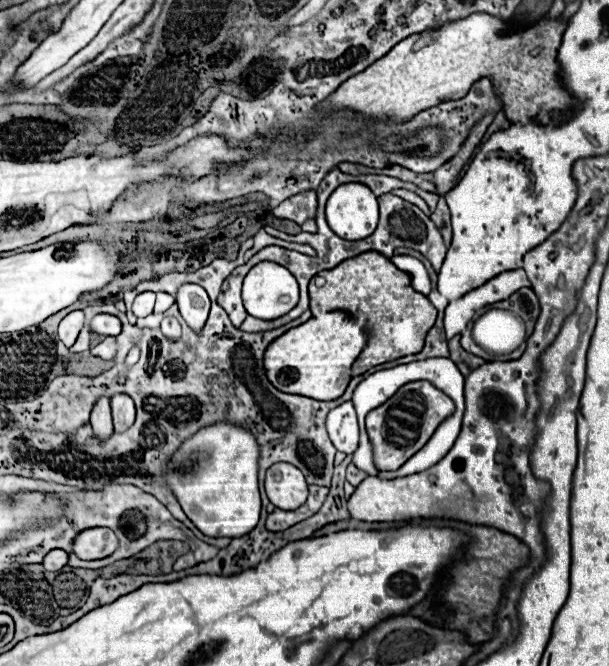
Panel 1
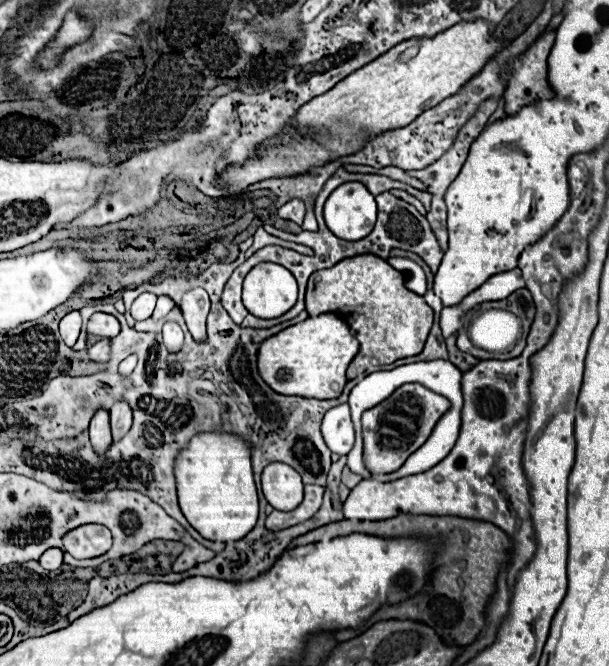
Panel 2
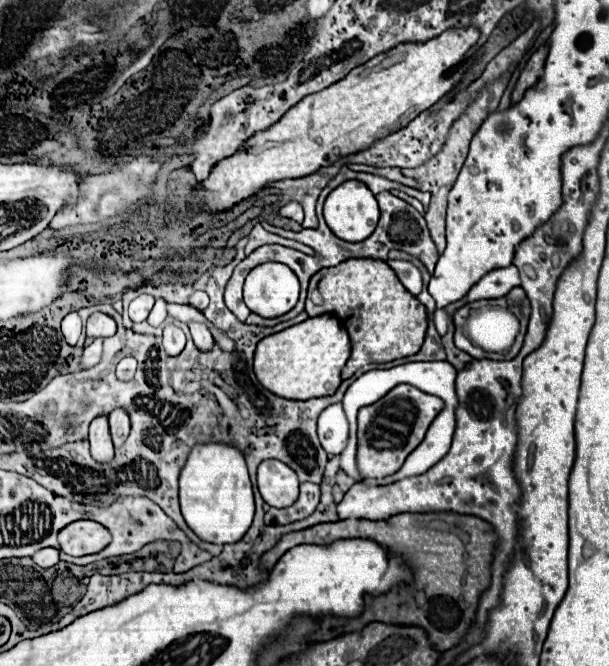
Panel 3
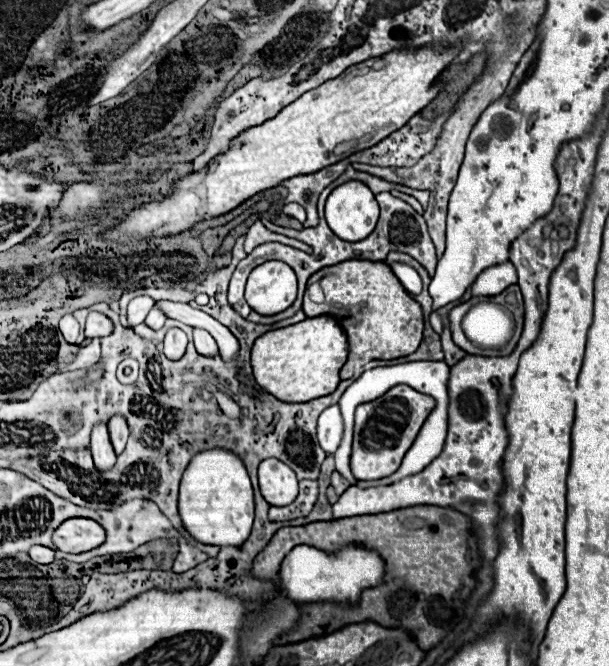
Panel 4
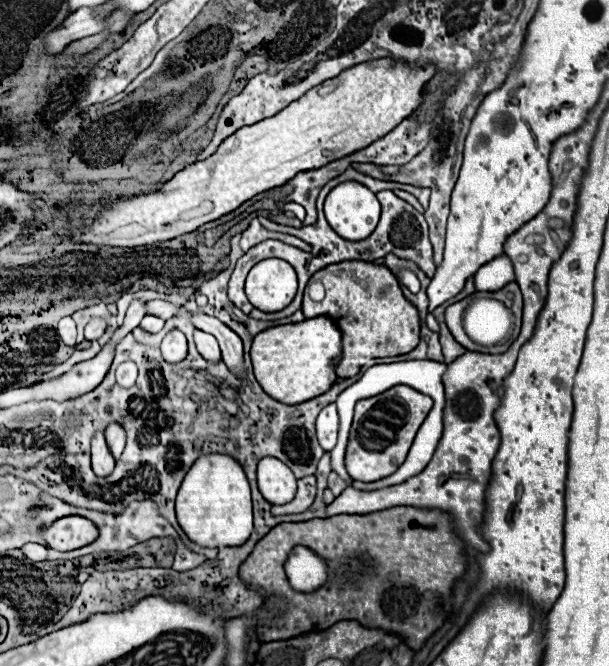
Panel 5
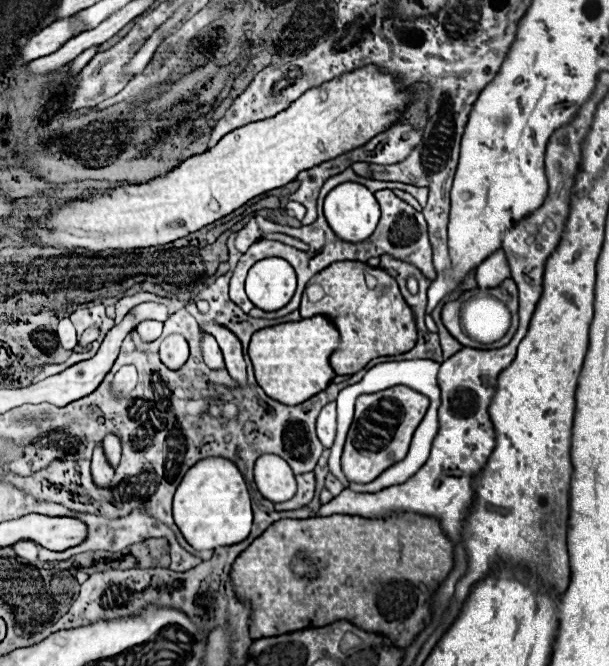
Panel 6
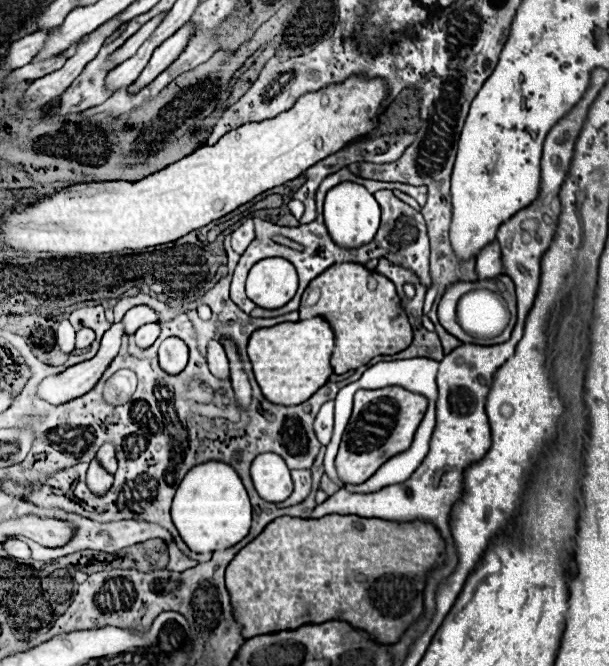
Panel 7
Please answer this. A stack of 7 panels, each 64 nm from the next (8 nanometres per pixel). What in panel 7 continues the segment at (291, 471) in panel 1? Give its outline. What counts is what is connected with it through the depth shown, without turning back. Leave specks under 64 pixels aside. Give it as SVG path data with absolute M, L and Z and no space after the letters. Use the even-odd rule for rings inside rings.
M260 454L252 462L250 474L258 494L268 502L284 502L292 494L290 470L278 454Z

